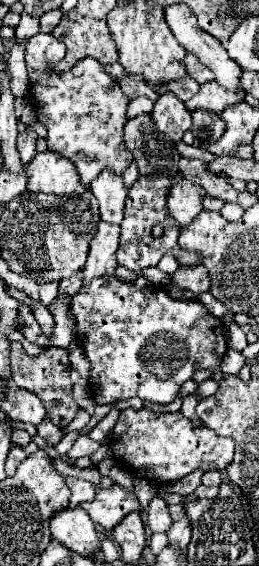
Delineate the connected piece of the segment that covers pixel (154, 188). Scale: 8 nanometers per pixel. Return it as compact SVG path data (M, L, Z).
M139 176L135 186L129 190L125 210L123 210L125 218L121 222L117 264L125 266L133 272L141 272L143 268L157 266L157 262L163 254L171 254L183 266L195 266L199 262L197 254L183 252L178 245L179 226L175 224L175 220L169 216L169 212L165 208L169 188L171 188L169 176Z

